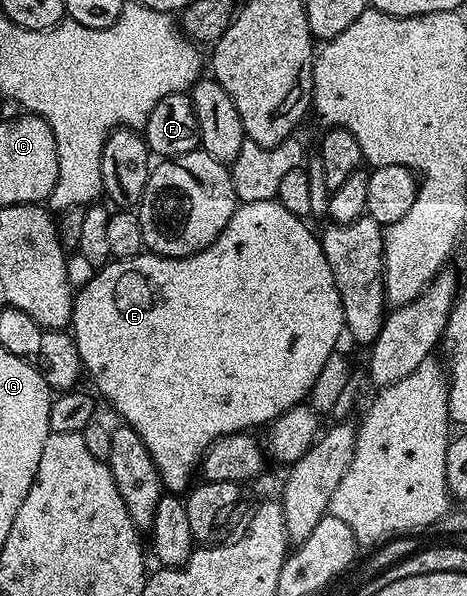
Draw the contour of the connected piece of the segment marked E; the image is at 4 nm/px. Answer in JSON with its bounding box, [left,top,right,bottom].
[71,198,346,493]

